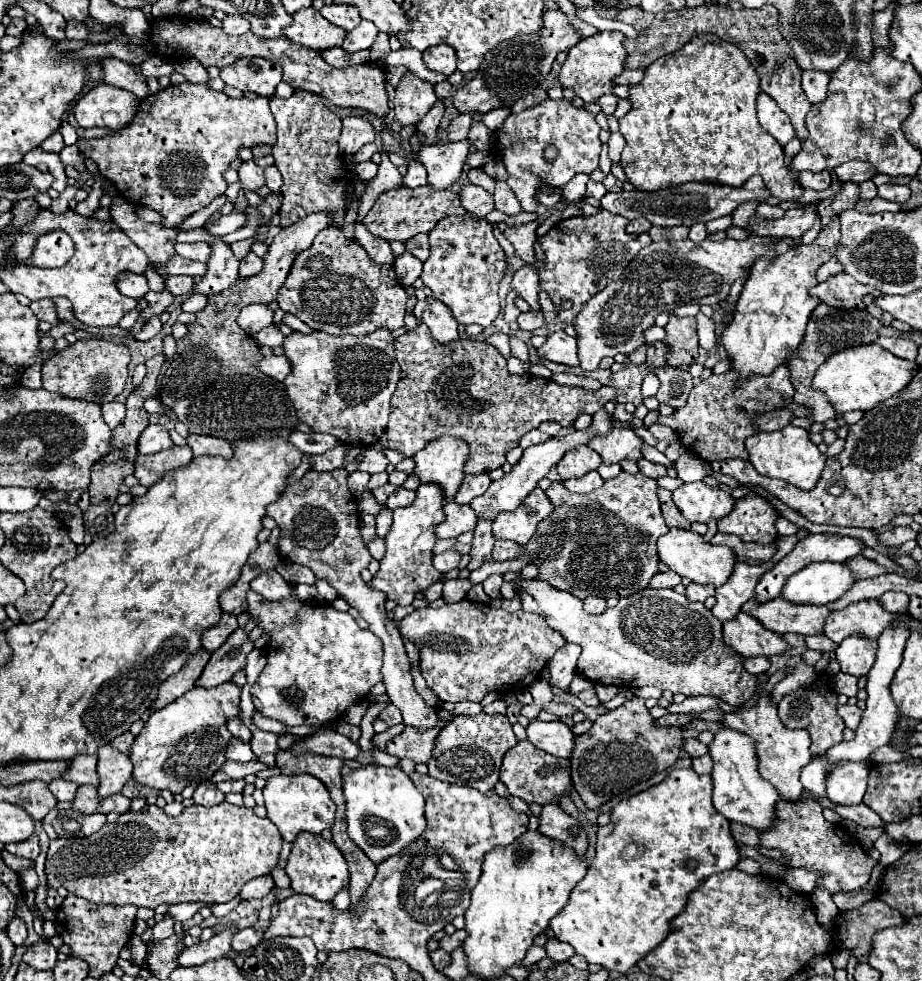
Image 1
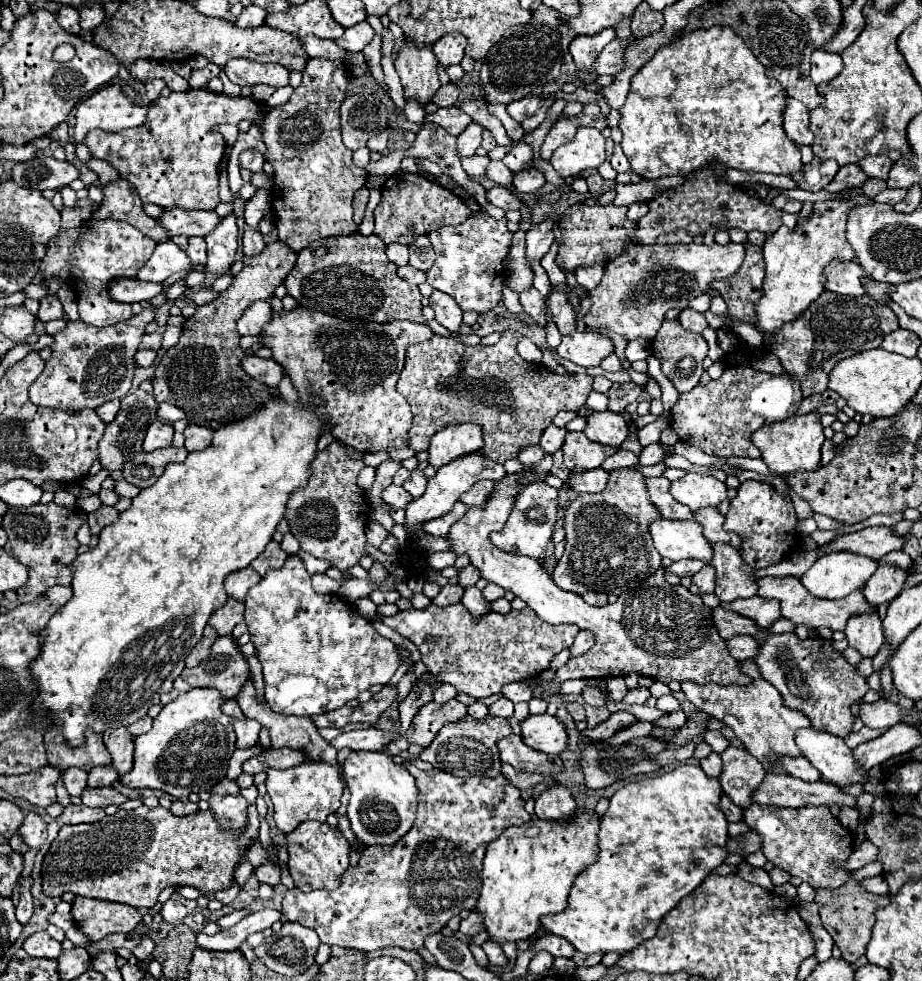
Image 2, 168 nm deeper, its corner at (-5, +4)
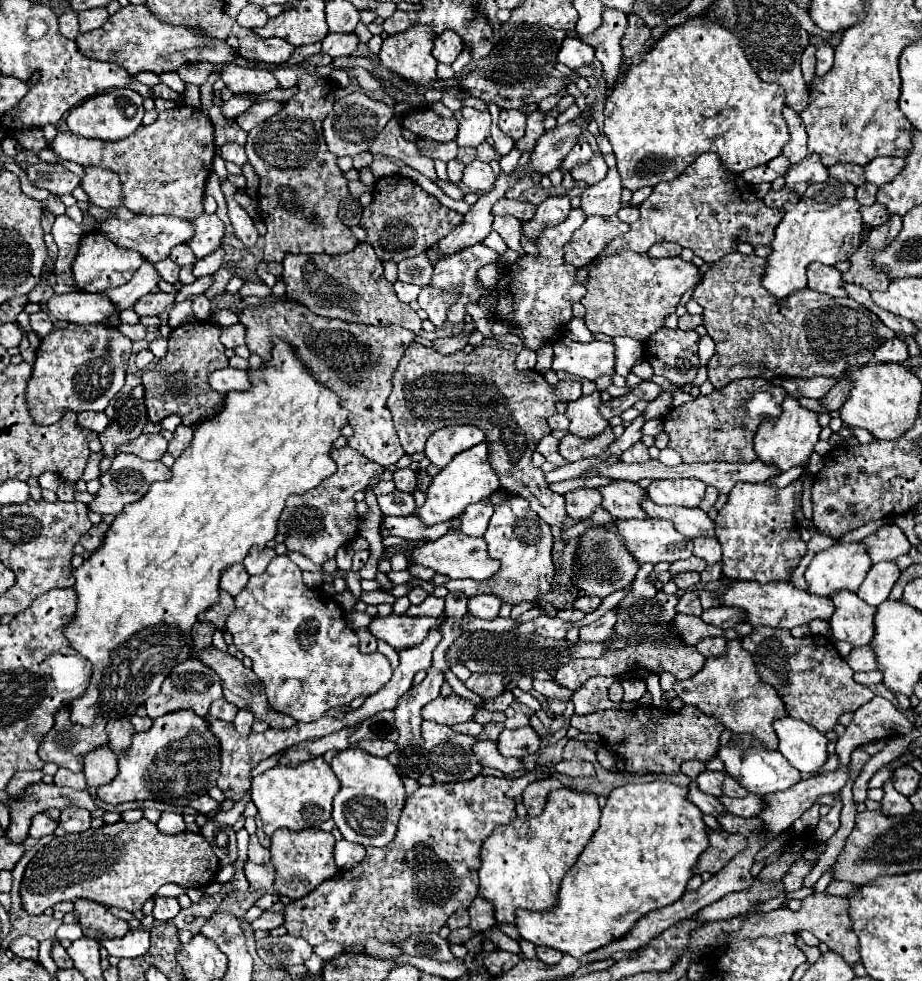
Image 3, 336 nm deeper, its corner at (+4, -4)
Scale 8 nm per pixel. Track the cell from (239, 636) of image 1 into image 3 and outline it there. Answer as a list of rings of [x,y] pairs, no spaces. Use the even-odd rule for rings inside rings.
[[[187,659],[185,663],[175,667],[175,671],[171,671],[167,681],[163,681],[161,693],[147,699],[145,709],[151,719],[161,717],[171,711],[179,711],[179,709],[193,709],[197,715],[205,715],[209,705],[221,697],[223,697],[223,693],[221,693],[221,685],[219,685],[219,675],[211,667],[201,663],[199,659]]]

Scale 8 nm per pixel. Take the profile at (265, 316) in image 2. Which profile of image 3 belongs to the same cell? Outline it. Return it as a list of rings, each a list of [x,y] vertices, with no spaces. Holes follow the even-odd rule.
[[[241,323],[225,327],[221,333],[221,343],[231,349],[235,349],[237,345],[243,345],[245,343],[245,327]]]

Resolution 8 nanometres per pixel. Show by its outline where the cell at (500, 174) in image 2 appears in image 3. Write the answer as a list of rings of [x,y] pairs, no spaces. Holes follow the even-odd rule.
[[[473,161],[465,167],[461,185],[465,185],[471,191],[489,191],[493,187],[493,181],[495,181],[495,173],[493,173],[491,165]]]

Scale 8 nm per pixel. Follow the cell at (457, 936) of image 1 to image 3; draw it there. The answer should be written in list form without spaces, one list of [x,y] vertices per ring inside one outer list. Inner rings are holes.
[[[479,897],[469,907],[469,917],[471,917],[469,929],[475,933],[483,933],[495,925],[495,915],[491,911],[491,903],[487,903],[485,899],[479,899]]]

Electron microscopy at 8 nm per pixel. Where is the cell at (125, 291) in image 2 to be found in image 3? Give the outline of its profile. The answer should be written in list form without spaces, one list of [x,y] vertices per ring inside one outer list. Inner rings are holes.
[[[83,291],[53,295],[43,305],[43,309],[59,321],[69,321],[69,323],[79,323],[79,325],[105,321],[107,317],[119,311],[111,299],[105,299],[105,295],[83,293]]]

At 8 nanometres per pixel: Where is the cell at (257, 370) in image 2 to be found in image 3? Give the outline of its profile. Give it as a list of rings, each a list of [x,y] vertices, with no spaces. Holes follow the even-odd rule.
[[[225,367],[219,369],[211,375],[211,387],[219,393],[227,393],[227,391],[247,391],[247,387],[251,387],[249,375],[247,371],[241,369],[233,369],[233,367]]]

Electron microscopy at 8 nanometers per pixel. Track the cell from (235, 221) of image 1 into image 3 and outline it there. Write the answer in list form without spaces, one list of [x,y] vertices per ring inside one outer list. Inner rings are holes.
[[[137,215],[131,221],[121,221],[121,219],[107,219],[107,223],[101,225],[103,233],[109,235],[111,241],[127,247],[127,249],[135,249],[139,251],[147,261],[157,263],[161,259],[165,259],[171,249],[179,243],[189,243],[191,237],[195,235],[193,225],[187,219],[181,217],[173,217],[173,215]]]

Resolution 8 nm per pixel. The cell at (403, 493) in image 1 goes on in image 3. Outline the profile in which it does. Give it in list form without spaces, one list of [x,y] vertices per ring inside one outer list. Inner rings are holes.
[[[407,467],[407,469],[397,469],[393,473],[393,481],[395,481],[395,487],[399,491],[405,491],[405,493],[413,493],[415,487],[417,487],[417,479],[415,479],[415,473]]]

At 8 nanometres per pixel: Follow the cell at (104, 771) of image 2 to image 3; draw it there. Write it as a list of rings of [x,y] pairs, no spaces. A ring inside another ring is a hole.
[[[99,747],[99,751],[93,751],[85,759],[85,779],[87,787],[101,787],[115,779],[117,775],[117,759],[107,751],[107,747]]]

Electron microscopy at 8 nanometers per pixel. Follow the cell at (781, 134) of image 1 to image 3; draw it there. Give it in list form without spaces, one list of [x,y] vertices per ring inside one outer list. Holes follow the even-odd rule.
[[[783,107],[783,117],[787,121],[789,135],[791,135],[791,139],[785,145],[783,153],[789,157],[791,163],[799,163],[801,159],[807,157],[807,133],[805,133],[803,121],[799,119],[799,113],[795,113],[789,107]]]

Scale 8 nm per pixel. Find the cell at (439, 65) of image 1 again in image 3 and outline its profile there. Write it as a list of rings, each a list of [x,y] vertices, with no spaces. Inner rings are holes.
[[[443,31],[441,35],[435,37],[433,57],[435,57],[439,63],[451,65],[461,51],[463,51],[463,41],[461,41],[461,37],[459,37],[455,31]]]

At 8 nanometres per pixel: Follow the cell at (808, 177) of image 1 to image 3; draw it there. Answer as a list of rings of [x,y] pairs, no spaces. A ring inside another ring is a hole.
[[[809,155],[801,163],[791,165],[791,169],[785,175],[785,187],[789,191],[795,191],[797,195],[803,195],[809,185],[825,183],[829,179],[827,167],[823,167],[819,155]]]

